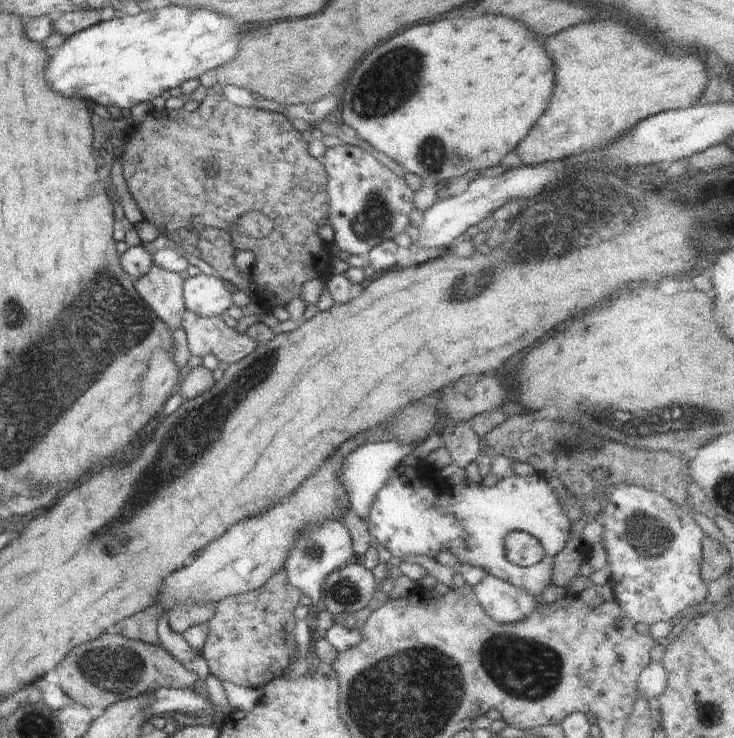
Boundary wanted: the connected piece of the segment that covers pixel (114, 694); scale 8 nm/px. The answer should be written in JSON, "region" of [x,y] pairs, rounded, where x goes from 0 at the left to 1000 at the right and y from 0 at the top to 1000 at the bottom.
{"region":[[[149,856],[134,862],[125,870],[117,870],[117,873],[98,878],[93,883],[93,889],[74,905],[74,911],[76,911],[82,921],[80,931],[95,947],[116,957],[119,961],[139,959],[139,962],[144,962],[153,954],[163,951],[163,949],[177,949],[177,946],[193,943],[198,938],[204,938],[218,931],[253,934],[264,930],[264,925],[271,920],[270,915],[260,911],[252,900],[232,889],[223,877],[203,874],[187,867],[174,867],[174,864],[166,864],[166,862],[150,859]]]}

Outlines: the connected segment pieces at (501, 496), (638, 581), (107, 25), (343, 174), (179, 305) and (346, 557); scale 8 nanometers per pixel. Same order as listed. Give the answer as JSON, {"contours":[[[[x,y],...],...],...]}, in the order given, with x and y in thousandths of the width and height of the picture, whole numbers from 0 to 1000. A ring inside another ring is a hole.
{"contours":[[[[572,622],[564,631],[542,629],[531,650],[515,665],[510,675],[504,696],[501,696],[500,717],[505,729],[514,732],[531,747],[540,762],[554,756],[582,753],[594,756],[602,745],[616,748],[627,764],[651,767],[676,783],[684,783],[702,795],[728,808],[736,808],[752,790],[752,770],[756,753],[771,740],[775,730],[775,713],[771,690],[767,683],[768,668],[759,656],[745,650],[733,640],[719,645],[692,642],[673,659],[663,660],[649,656],[636,648],[627,656],[612,656],[598,645],[598,637],[589,637],[586,629]],[[711,720],[722,722],[738,736],[743,752],[728,767],[710,768],[689,756],[687,733],[695,721]]],[[[842,656],[824,664],[822,688],[816,695],[807,703],[823,718],[820,737],[827,748],[831,771],[828,789],[837,813],[864,846],[875,843],[887,850],[895,843],[910,843],[937,821],[955,817],[963,810],[965,793],[954,782],[959,721],[943,701],[940,691],[932,692],[902,669],[877,659]]],[[[225,8],[168,24],[136,28],[106,46],[95,47],[67,76],[63,106],[68,117],[87,130],[109,130],[144,146],[158,142],[176,148],[185,141],[210,137],[223,122],[241,122],[248,111],[272,106],[281,98],[298,95],[322,76],[327,46],[313,22],[289,11]]],[[[471,194],[446,201],[437,218],[446,236],[447,304],[456,317],[454,335],[499,351],[510,333],[554,316],[557,290],[565,279],[564,260],[550,238],[542,238],[495,199]]],[[[207,356],[199,374],[183,379],[183,388],[193,407],[229,442],[233,451],[248,442],[252,415],[249,379],[244,369]]],[[[444,702],[436,710],[420,715],[403,732],[403,737],[395,743],[392,753],[392,763],[388,771],[395,791],[424,810],[428,820],[440,810],[439,789],[443,783],[451,775],[455,775],[455,772],[470,767],[474,762],[485,756],[480,743],[477,722],[455,702]]]]}

